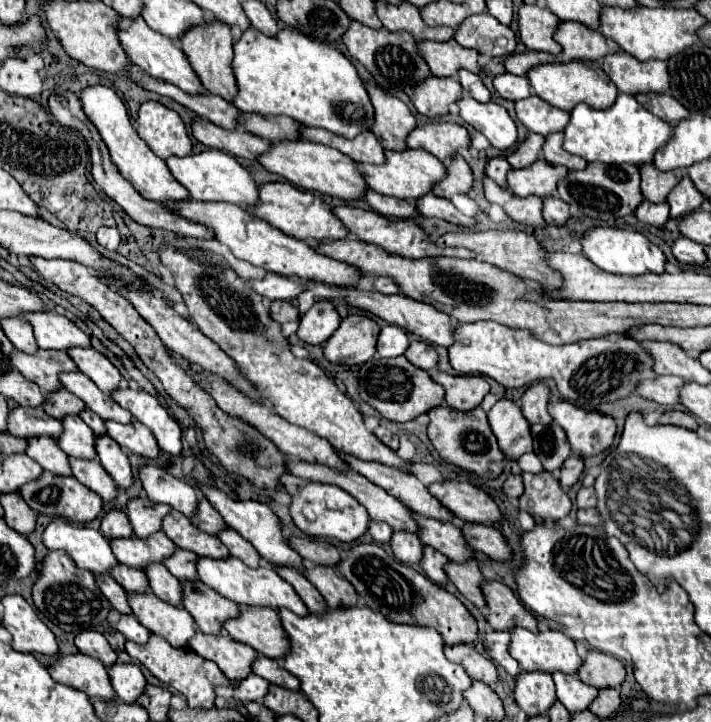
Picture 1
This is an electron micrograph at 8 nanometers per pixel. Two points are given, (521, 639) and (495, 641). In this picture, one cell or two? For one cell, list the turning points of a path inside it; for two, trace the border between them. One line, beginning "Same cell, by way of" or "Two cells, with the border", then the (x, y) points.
Two cells, with the border (511, 631), (509, 651), (510, 654), (517, 660), (517, 663), (520, 665), (521, 671)

